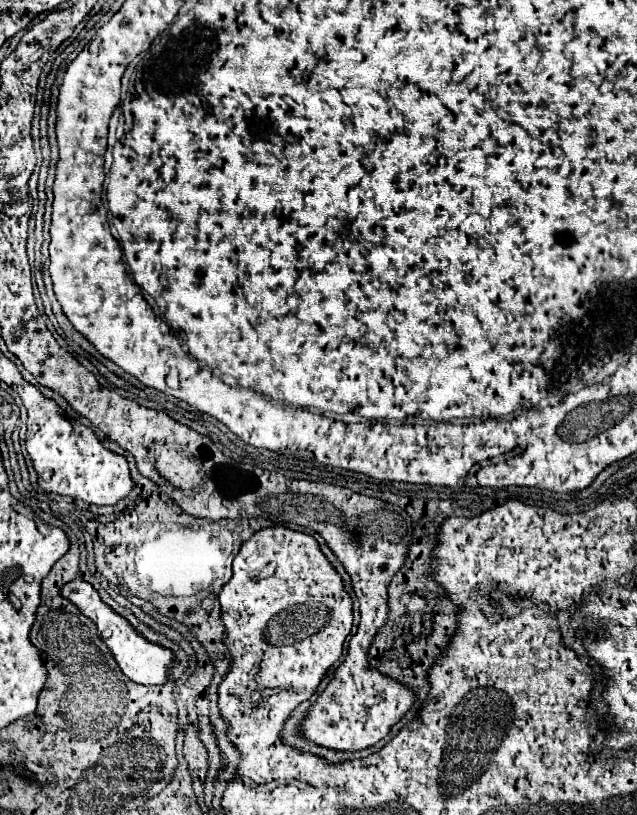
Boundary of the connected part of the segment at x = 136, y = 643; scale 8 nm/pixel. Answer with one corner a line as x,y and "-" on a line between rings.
76,578
76,580
62,586
62,596
66,596
70,602
74,602
88,618
92,618
96,622
98,632
102,634
106,646
110,648
110,652
114,654
122,672
130,680
134,680
136,684
146,684
146,686
162,686
168,682
168,670
176,662
174,652
170,648
164,648
162,644
146,640
142,634
138,634
136,628
126,618
116,614
108,604
102,602
100,594
94,590
92,584
88,584
82,578

